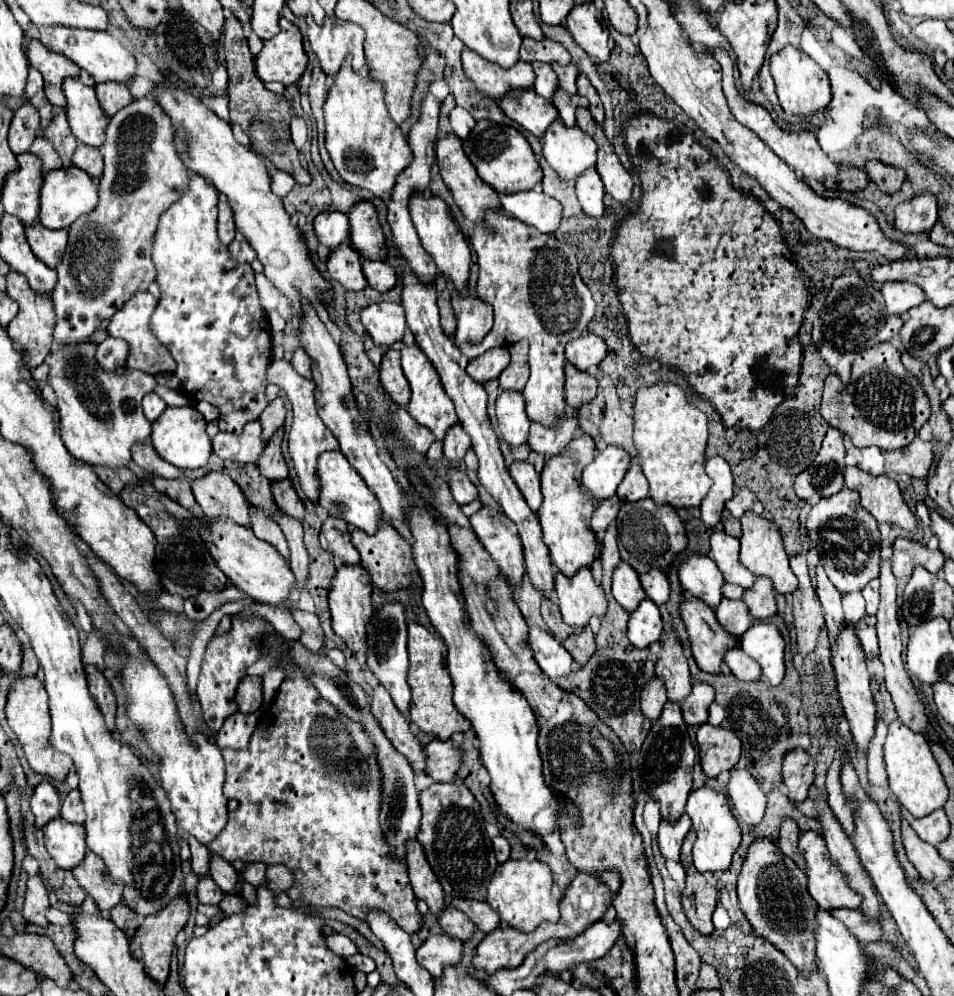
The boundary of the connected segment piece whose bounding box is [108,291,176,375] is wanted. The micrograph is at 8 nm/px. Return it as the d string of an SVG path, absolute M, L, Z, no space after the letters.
M144 291L144 293L136 293L132 299L128 299L124 303L124 307L110 319L110 325L108 325L108 333L112 337L120 337L124 339L128 345L130 345L130 355L128 355L128 361L126 365L132 367L132 369L140 369L144 373L150 373L150 375L162 375L162 373L174 373L176 369L176 361L172 359L172 355L168 353L168 349L150 333L150 317L156 309L156 299Z

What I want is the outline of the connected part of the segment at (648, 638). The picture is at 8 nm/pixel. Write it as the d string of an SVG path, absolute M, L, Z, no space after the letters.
M644 599L636 611L630 613L628 621L628 639L638 649L646 649L650 643L658 641L662 635L662 615L658 605L650 599Z

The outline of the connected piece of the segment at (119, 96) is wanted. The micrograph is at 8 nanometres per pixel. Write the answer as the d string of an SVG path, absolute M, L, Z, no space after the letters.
M114 81L112 83L98 83L96 95L98 95L98 101L100 101L100 105L108 117L116 115L122 107L126 107L128 103L134 101L128 85L114 83Z

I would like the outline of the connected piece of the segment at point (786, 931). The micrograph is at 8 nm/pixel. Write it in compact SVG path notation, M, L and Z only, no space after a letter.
M756 841L738 875L738 903L752 925L752 933L780 949L804 977L816 969L814 931L818 913L818 903L812 901L806 883L806 873L790 857L784 857L772 841Z

